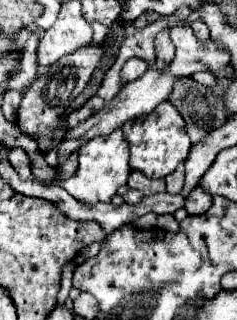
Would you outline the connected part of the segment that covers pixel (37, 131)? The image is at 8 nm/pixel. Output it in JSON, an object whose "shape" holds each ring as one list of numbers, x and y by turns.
{"shape":[[89,44,89,46,79,48,71,54,65,54,55,64,51,64,49,70,45,74,41,74,35,80,35,84,25,92,23,102,19,106,19,112,17,112,17,124,23,132,27,132,31,138,35,138,39,142,39,148,51,146,53,130,65,124,63,112,87,86,93,70,97,68,97,64,105,52,103,46,105,44]]}

